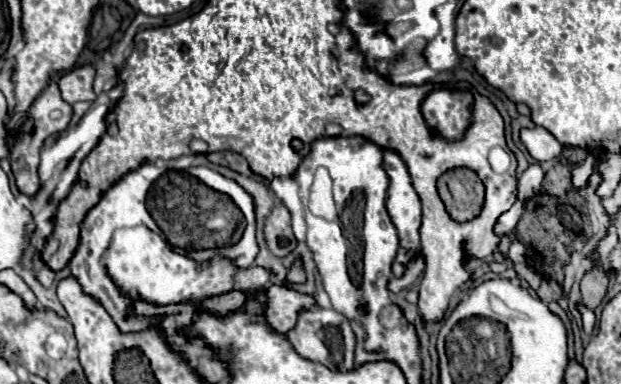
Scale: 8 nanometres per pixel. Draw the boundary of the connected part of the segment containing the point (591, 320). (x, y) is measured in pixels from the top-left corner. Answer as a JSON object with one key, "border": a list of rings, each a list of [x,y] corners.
{"border":[[[579,302],[579,304],[577,304],[577,310],[579,310],[581,318],[583,318],[583,330],[585,330],[585,334],[589,334],[589,336],[591,336],[593,326],[595,326],[595,314],[593,314],[593,310],[589,310],[583,302]]]}

